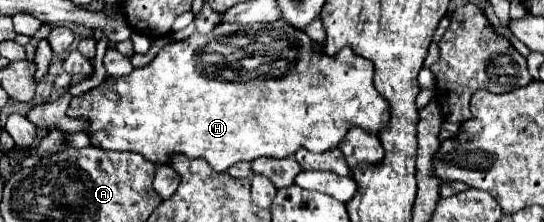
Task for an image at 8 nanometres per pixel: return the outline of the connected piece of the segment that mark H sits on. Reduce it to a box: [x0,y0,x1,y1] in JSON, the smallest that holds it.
[68,20,390,172]

